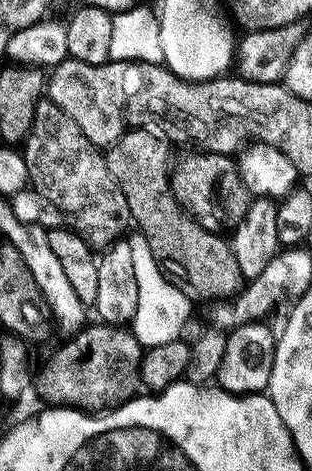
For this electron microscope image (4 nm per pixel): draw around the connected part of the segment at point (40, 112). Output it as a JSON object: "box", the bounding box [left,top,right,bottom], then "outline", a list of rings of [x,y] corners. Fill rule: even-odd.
{"box":[21,98,132,250],"outline":[[[46,98],[40,100],[21,151],[30,187],[59,206],[70,223],[75,223],[74,231],[92,249],[103,250],[124,235],[127,224],[129,228],[132,223],[129,202],[109,174],[106,155],[85,138],[81,126],[65,110]]]}

